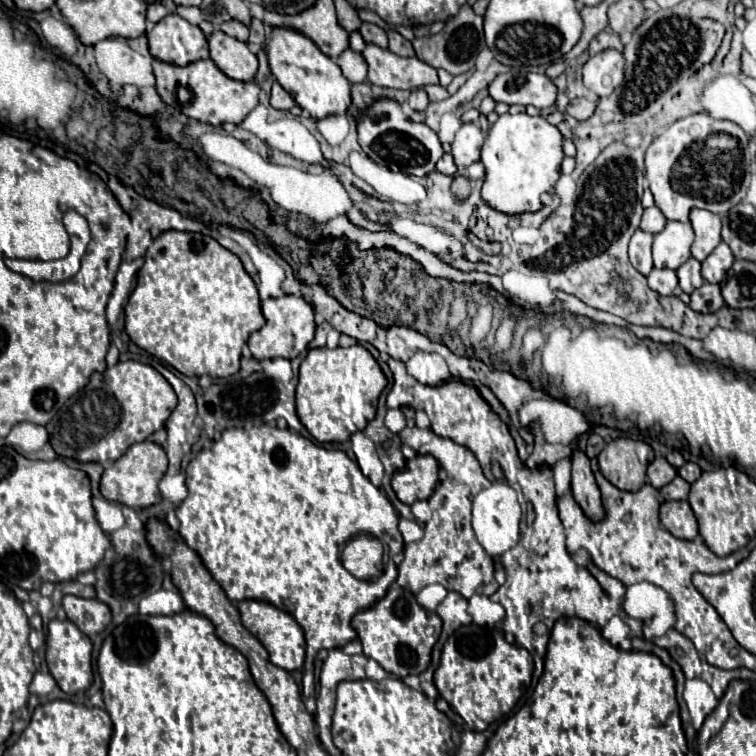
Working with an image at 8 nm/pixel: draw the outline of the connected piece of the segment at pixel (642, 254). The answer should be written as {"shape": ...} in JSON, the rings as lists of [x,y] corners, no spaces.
{"shape":[[[636,230],[632,240],[630,240],[630,262],[632,266],[648,276],[650,270],[654,268],[652,264],[652,234],[644,232],[644,230]]]}

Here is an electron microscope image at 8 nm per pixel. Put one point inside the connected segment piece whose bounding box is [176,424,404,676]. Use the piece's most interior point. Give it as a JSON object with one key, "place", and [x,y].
{"place":[268,511]}

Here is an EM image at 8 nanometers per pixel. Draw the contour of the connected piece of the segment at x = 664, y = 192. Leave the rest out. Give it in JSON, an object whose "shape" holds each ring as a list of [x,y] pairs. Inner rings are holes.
{"shape":[[[706,114],[680,118],[658,134],[646,150],[646,180],[662,214],[668,220],[688,222],[692,208],[722,214],[742,202],[752,178],[752,160],[740,142],[748,142],[740,126]]]}

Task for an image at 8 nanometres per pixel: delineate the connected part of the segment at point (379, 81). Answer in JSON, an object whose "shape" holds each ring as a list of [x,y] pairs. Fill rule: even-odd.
{"shape":[[[368,44],[362,56],[368,62],[368,80],[376,86],[414,90],[426,84],[438,84],[436,70],[418,58],[402,58],[374,44]]]}

